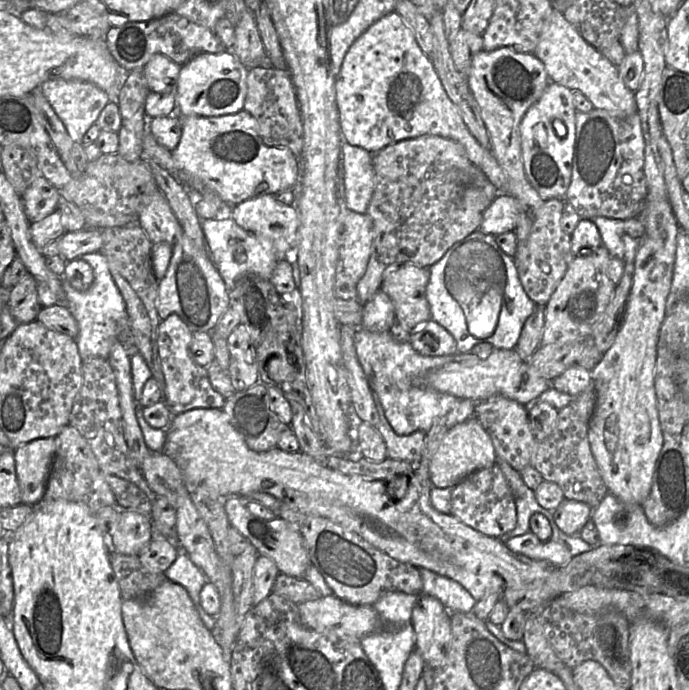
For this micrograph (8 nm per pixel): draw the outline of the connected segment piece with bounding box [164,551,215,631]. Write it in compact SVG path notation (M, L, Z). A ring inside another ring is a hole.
M183 552L179 554L173 564L164 572L168 580L185 588L189 594L203 625L209 631L215 626L215 617L208 615L200 603L200 592L208 582L204 573Z

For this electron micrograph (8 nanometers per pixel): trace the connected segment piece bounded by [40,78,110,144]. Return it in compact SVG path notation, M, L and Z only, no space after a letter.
M50 79L43 82L40 89L72 140L80 144L87 130L96 123L101 111L110 102L109 96L99 87L79 80Z

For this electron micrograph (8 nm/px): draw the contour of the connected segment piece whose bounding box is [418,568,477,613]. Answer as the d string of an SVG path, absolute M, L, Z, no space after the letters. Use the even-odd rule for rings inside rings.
M418 568L423 582L421 594L436 597L450 612L468 613L477 603L458 582L425 568Z

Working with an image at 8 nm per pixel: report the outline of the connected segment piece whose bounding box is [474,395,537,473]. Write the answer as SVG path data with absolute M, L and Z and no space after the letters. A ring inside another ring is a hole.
M495 395L478 402L474 415L491 437L497 457L505 460L519 473L526 466L533 465L534 446L537 442L529 427L528 413L525 405Z

